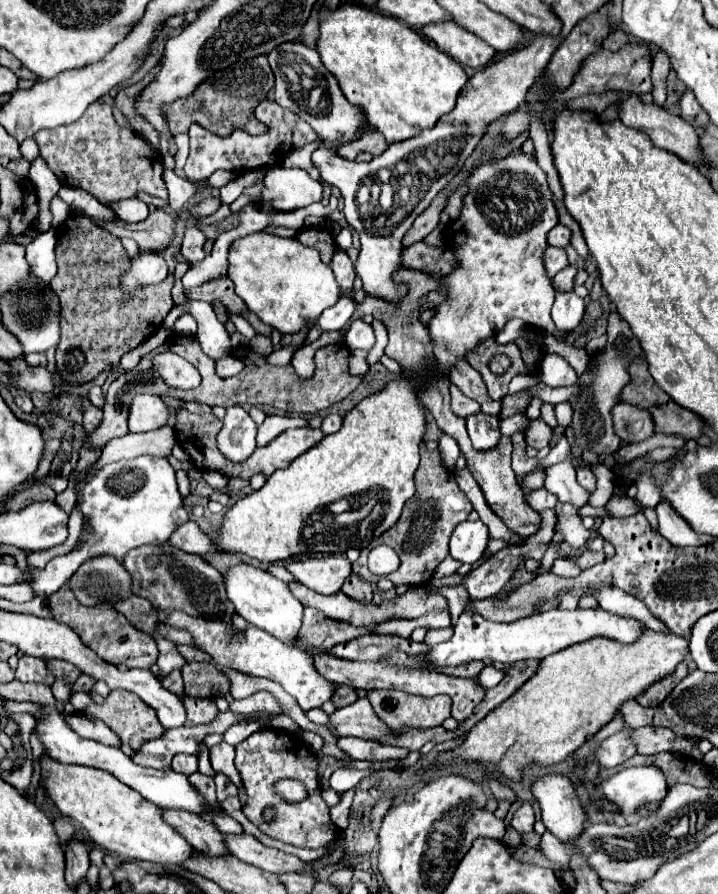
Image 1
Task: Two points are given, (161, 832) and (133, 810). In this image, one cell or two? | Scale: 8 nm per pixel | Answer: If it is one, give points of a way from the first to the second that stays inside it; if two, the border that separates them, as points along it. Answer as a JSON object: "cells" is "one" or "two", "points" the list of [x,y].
{"cells":"one","points":[[137,822]]}

